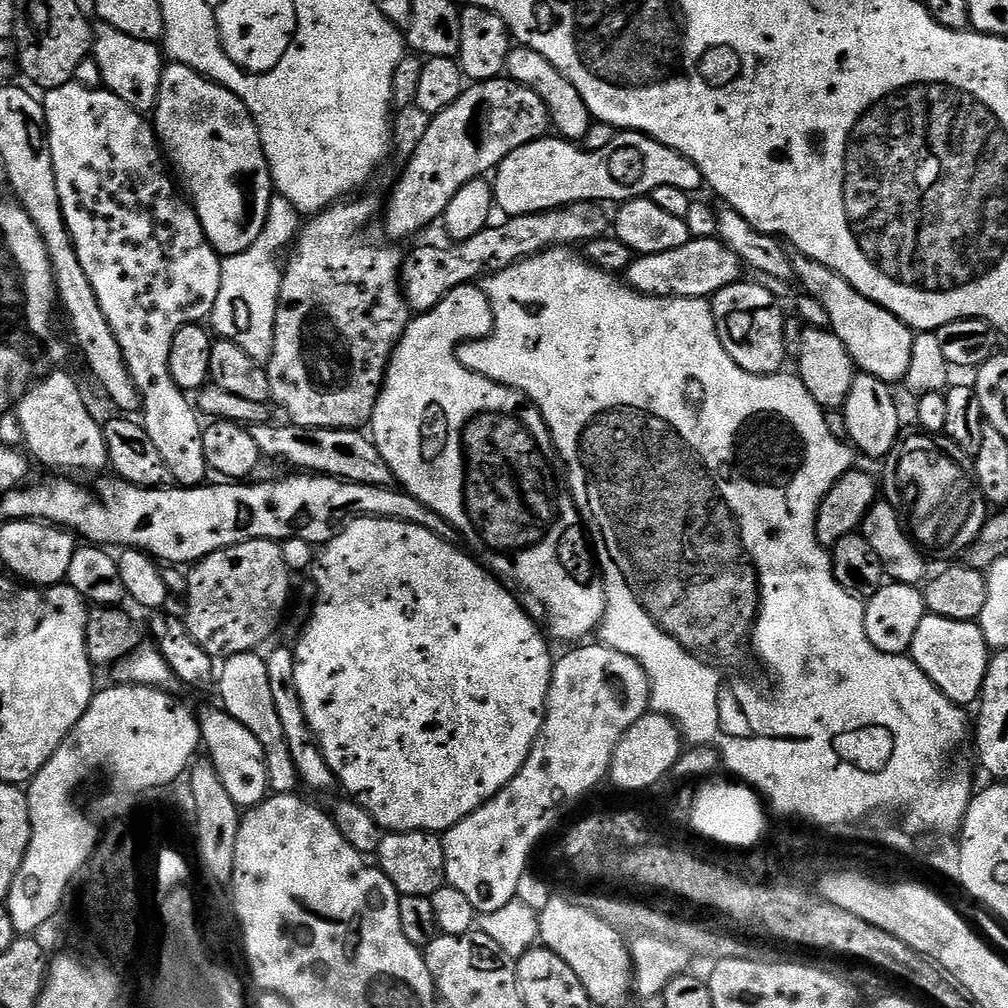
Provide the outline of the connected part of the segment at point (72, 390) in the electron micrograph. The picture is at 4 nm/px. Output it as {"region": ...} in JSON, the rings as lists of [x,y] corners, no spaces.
{"region":[[[49,371],[37,380],[15,405],[14,416],[16,412],[27,455],[35,463],[37,460],[38,463],[53,468],[56,471],[53,473],[56,474],[100,472],[103,468],[107,469],[108,451],[101,421],[92,417],[75,378],[56,371]]]}

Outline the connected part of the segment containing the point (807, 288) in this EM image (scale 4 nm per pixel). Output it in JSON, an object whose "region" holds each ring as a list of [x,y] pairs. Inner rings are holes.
{"region":[[[793,251],[792,275],[798,281],[807,295],[813,296],[818,302],[822,302],[822,310],[826,310],[828,328],[846,346],[853,365],[863,375],[873,376],[889,386],[895,385],[895,380],[903,381],[910,370],[910,358],[912,357],[913,329],[902,323],[890,310],[875,304],[870,298],[866,298],[846,278],[842,278],[834,270],[830,270],[817,260],[802,253]]]}

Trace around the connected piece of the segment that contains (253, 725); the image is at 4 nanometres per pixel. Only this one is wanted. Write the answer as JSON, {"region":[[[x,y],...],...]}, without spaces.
{"region":[[[259,651],[234,654],[219,665],[219,703],[230,714],[230,718],[234,718],[234,722],[242,722],[242,726],[246,726],[246,730],[250,730],[250,734],[258,738],[258,746],[262,746],[262,754],[266,758],[269,789],[276,794],[292,794],[301,787],[300,775],[298,770],[294,770],[290,746],[286,746],[286,734],[282,734],[282,721],[278,718],[278,705],[274,703],[266,659],[260,655]]]}

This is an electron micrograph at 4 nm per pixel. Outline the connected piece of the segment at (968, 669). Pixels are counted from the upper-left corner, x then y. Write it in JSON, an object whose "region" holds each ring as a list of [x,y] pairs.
{"region":[[[929,613],[918,624],[910,658],[951,701],[966,708],[979,699],[981,686],[988,672],[990,649],[979,623],[958,622],[956,619],[946,619]]]}

